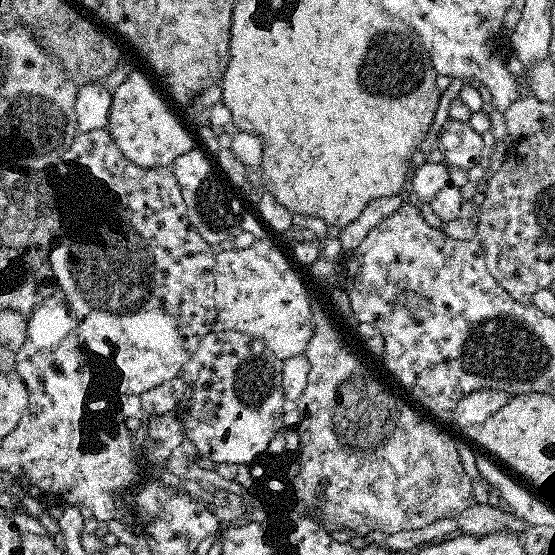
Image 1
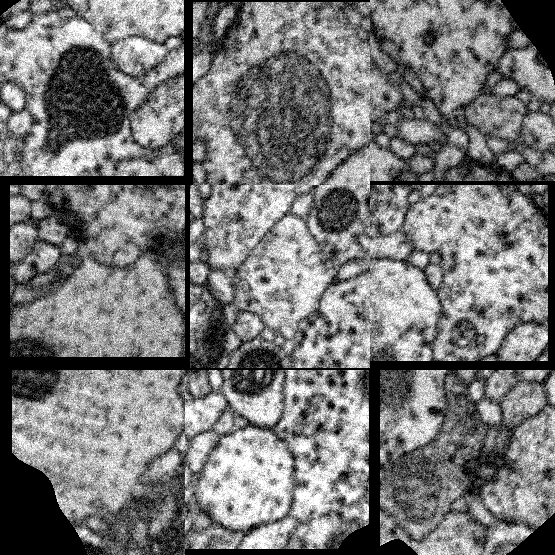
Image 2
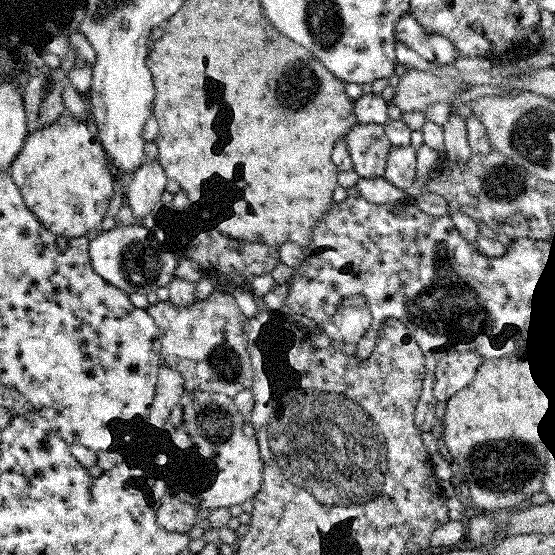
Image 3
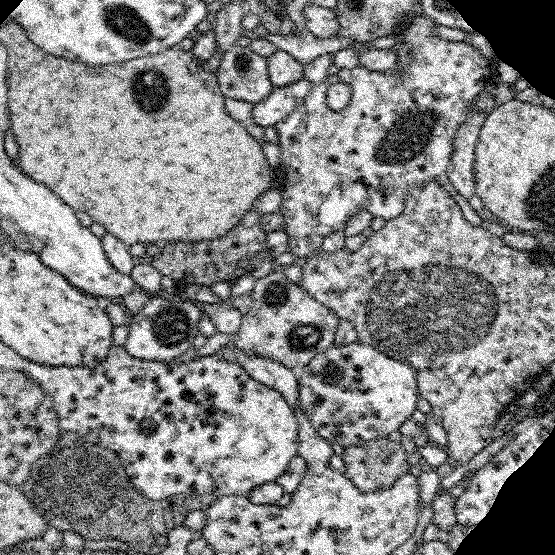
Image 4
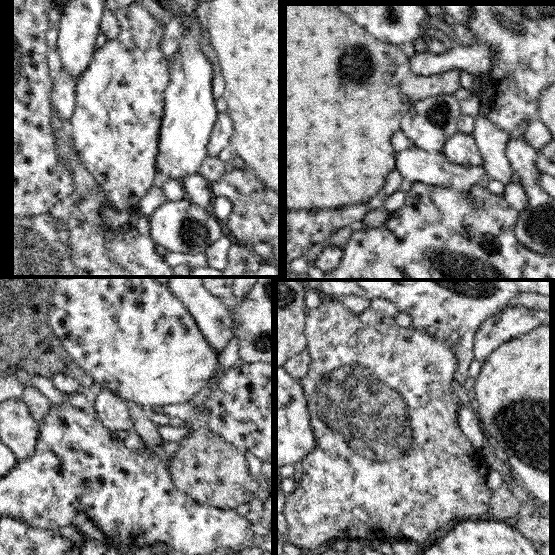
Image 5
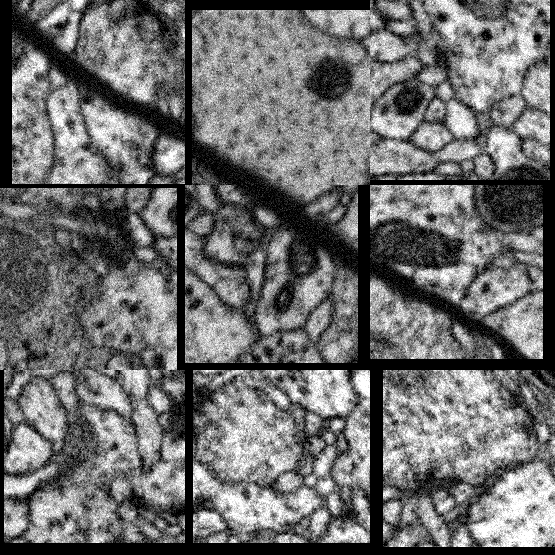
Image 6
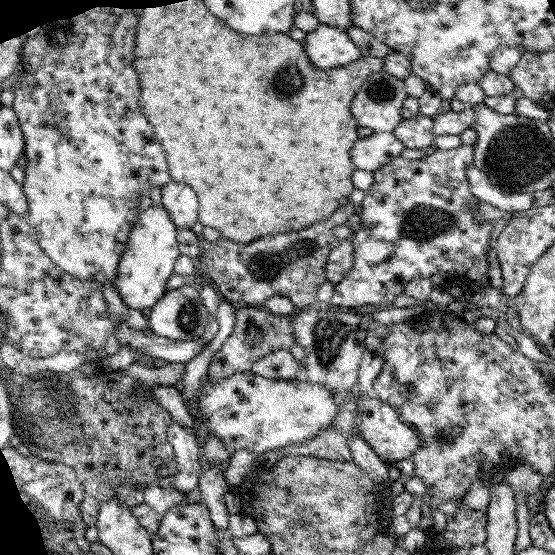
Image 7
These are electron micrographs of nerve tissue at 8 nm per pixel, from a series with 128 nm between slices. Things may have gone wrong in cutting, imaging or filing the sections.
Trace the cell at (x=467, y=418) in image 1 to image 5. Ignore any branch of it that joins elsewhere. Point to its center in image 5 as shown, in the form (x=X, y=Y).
(x=516, y=321)

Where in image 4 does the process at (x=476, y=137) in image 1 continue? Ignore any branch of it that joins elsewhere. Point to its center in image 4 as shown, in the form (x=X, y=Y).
(x=285, y=68)

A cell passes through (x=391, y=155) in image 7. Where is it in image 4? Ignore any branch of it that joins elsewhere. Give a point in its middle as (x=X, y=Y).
(x=270, y=111)

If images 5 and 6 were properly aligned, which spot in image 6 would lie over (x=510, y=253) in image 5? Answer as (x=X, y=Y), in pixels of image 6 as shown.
(x=481, y=224)

